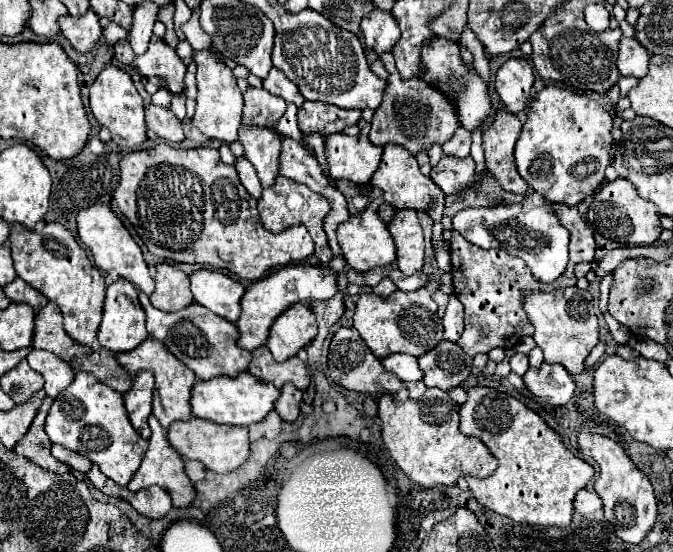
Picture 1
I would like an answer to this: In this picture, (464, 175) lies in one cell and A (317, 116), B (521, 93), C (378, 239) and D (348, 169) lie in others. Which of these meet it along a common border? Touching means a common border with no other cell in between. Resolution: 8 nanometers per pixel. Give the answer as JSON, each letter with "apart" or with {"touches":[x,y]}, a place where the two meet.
{"A":"apart","B":"apart","C":"apart","D":"apart"}

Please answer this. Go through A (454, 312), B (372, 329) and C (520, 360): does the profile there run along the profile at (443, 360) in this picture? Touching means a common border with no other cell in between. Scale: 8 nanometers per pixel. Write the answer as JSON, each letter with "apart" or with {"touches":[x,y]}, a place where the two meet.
{"A":{"touches":[450,341]},"B":{"touches":[429,349]},"C":"apart"}

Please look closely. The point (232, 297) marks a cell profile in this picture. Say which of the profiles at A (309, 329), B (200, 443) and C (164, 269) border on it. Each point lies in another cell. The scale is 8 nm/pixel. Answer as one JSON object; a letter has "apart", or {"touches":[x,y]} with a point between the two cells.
{"A":"apart","B":"apart","C":{"touches":[190,289]}}

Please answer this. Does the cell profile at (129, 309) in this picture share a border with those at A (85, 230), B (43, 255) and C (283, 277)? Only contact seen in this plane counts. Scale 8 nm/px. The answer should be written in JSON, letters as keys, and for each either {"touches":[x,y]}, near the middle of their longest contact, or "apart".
{"A":{"touches":[129,281]},"B":{"touches":[102,315]},"C":"apart"}

